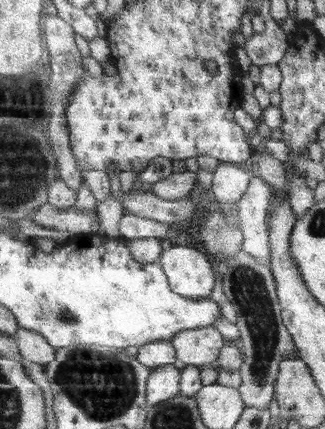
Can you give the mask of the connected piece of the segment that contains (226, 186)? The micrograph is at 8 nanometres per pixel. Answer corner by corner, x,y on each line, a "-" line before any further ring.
219,163
217,169
212,172
213,196
218,203
237,204
246,194
251,183
251,173
247,167
234,163

